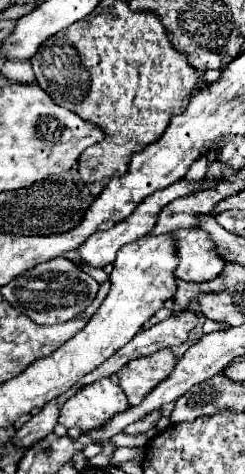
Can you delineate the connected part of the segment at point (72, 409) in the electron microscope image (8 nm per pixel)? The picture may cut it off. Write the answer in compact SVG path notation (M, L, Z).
M109 378L97 380L87 388L79 388L59 410L59 424L65 428L79 426L83 432L99 428L113 414L125 412L129 408L127 396L121 386Z

